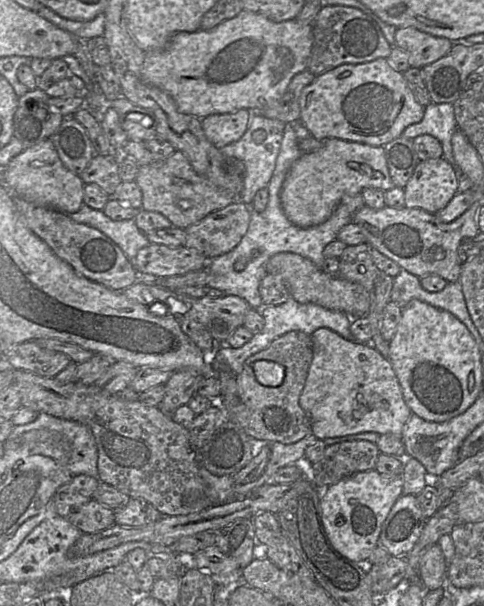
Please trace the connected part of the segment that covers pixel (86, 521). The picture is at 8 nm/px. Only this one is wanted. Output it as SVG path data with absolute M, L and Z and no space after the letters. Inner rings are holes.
M94 499L73 510L69 522L83 533L96 533L115 524L114 511Z

